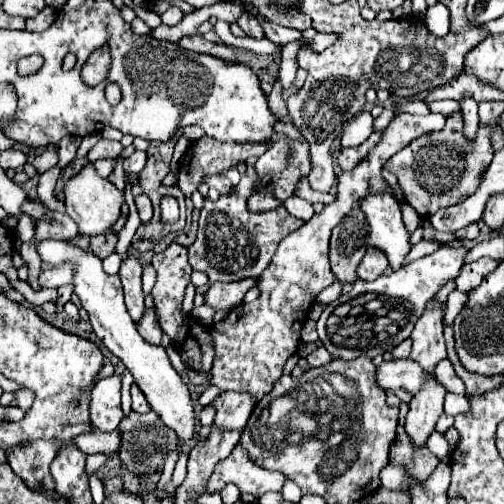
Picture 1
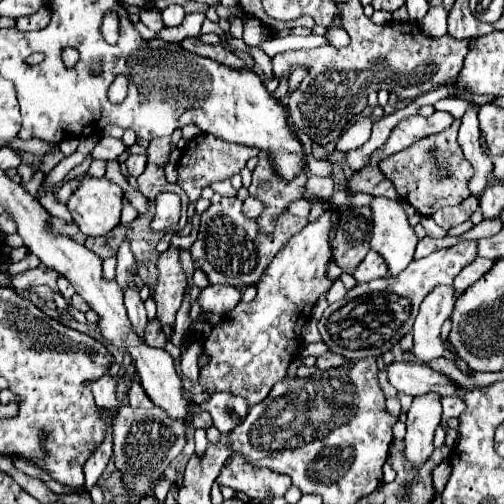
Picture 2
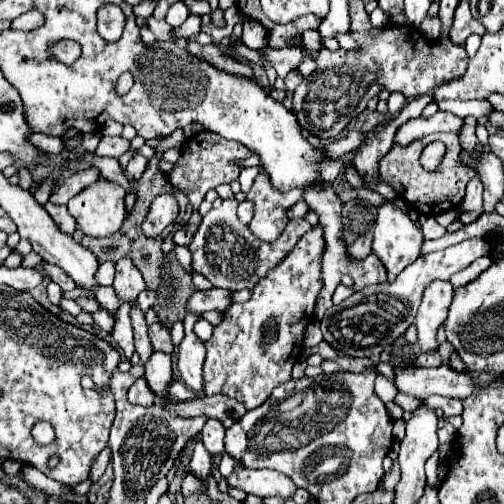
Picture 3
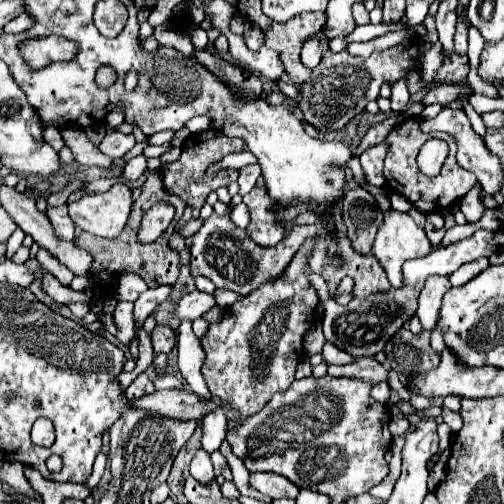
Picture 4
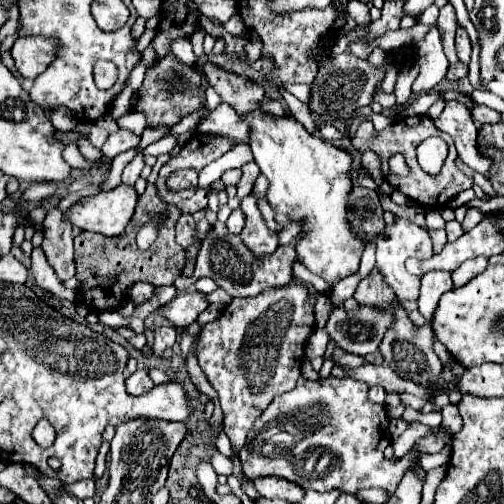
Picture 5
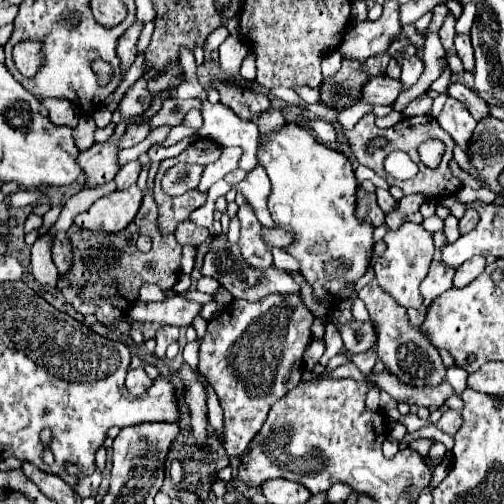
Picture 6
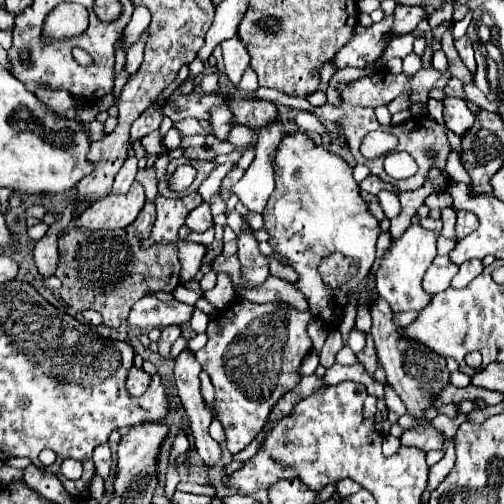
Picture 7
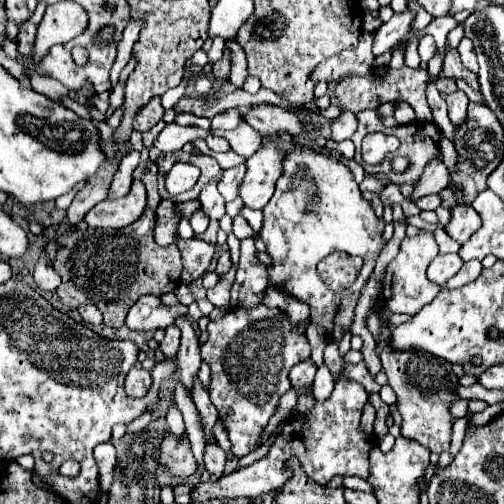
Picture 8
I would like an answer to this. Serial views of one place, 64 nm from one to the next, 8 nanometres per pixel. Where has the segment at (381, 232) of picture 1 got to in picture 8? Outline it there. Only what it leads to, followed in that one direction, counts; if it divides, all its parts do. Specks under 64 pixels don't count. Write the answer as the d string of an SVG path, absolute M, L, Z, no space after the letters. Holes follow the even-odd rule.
M420 230L416 236L406 236L402 240L398 256L388 264L388 268L384 270L382 280L380 280L382 282L382 298L390 312L404 312L404 314L414 316L426 304L430 304L432 298L436 298L440 288L426 278L426 268L436 256L438 256L438 244L436 244L432 232L428 232L428 230Z

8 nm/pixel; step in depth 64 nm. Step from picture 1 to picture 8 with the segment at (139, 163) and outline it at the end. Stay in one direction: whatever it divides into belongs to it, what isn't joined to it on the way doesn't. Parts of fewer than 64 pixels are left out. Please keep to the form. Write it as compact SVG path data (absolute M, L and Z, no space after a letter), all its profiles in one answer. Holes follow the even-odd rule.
M134 150L128 156L122 158L122 162L120 162L116 174L114 174L108 198L122 198L122 196L128 194L130 184L132 184L132 172L138 166L138 162L140 162L140 154L134 152Z

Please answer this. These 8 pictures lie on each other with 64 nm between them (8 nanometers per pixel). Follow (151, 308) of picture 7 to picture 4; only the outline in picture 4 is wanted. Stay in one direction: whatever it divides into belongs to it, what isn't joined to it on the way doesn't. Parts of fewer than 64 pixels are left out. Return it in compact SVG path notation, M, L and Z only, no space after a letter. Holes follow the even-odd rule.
M194 290L194 292L186 294L180 300L180 304L176 306L176 314L178 314L180 320L196 320L204 312L208 312L212 306L216 306L214 294L206 294L206 292Z

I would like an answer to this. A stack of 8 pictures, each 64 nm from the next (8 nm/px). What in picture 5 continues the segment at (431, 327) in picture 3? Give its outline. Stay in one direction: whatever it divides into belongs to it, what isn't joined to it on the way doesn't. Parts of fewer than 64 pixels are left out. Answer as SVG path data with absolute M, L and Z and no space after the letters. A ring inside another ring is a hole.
M428 272L422 278L420 296L418 296L418 310L426 318L426 322L432 322L432 316L434 316L440 296L452 288L454 288L454 284L450 278L450 272Z

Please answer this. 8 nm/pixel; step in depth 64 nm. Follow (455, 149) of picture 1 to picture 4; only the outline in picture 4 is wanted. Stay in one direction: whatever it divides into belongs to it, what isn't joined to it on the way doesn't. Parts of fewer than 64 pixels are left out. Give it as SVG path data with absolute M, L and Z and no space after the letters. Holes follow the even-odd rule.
M406 120L402 124L398 124L386 138L390 142L390 150L388 150L388 156L384 160L384 178L386 178L386 184L402 194L412 206L416 206L420 212L424 214L440 214L444 210L448 210L450 206L454 206L454 202L458 202L470 188L472 184L476 182L476 176L472 176L472 172L464 170L458 166L456 162L456 152L454 152L454 140L452 136L448 134L422 134L418 128L416 128L416 120ZM430 138L440 138L444 142L448 142L450 146L450 154L442 166L442 172L438 176L426 176L418 170L416 166L416 156L418 156L418 150L422 148L422 144Z

